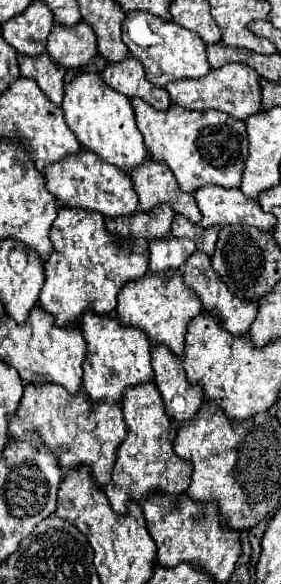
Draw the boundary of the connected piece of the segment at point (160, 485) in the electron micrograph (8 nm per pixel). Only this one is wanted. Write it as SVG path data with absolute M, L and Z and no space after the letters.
M139 384L139 388L127 388L127 396L123 398L123 416L127 422L127 438L121 442L121 446L117 448L117 460L115 466L111 470L111 482L107 482L105 494L111 502L111 508L115 512L125 512L125 504L129 498L135 500L143 500L147 498L151 492L167 492L171 496L183 494L189 488L189 480L191 480L191 462L183 460L175 454L173 450L173 440L177 436L177 424L165 414L163 408L163 398L159 396L159 390L155 388L155 384Z

